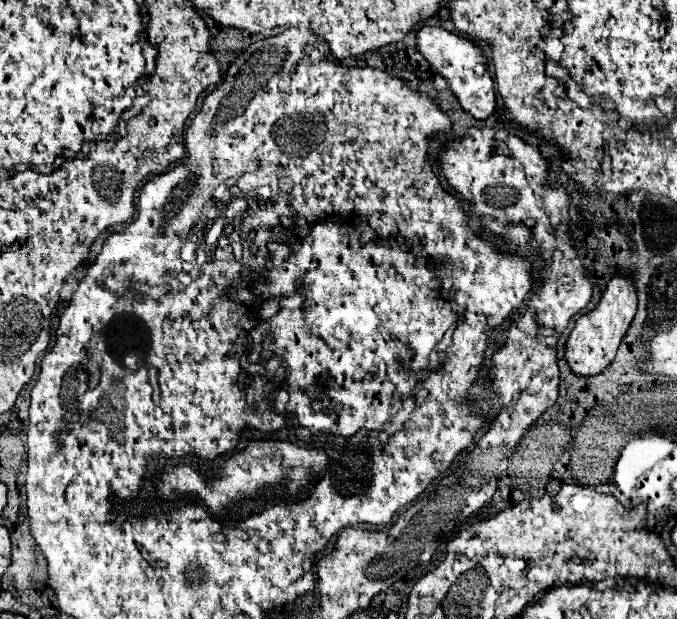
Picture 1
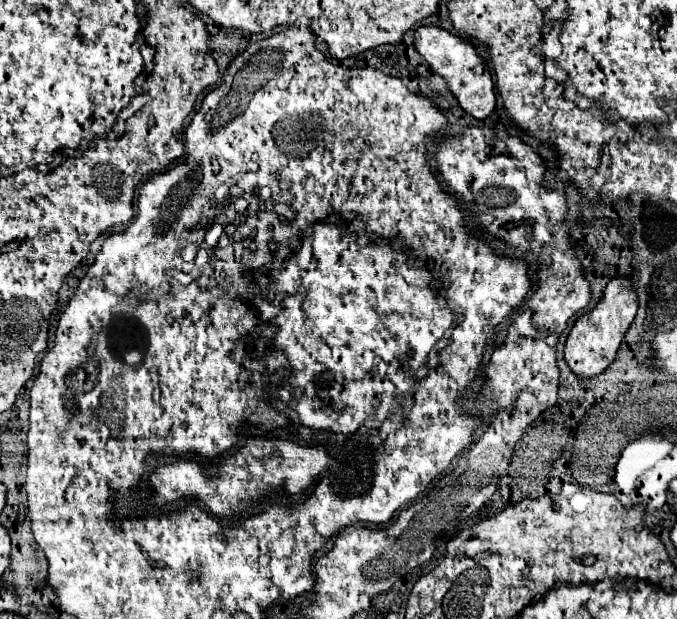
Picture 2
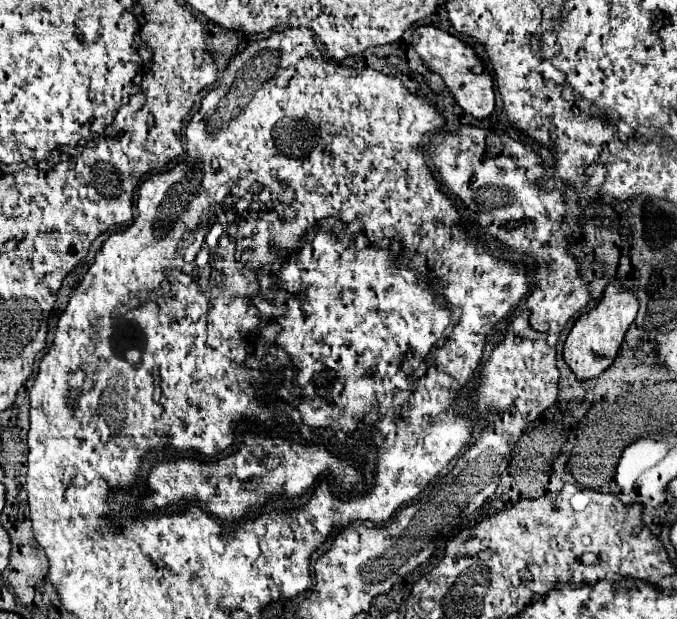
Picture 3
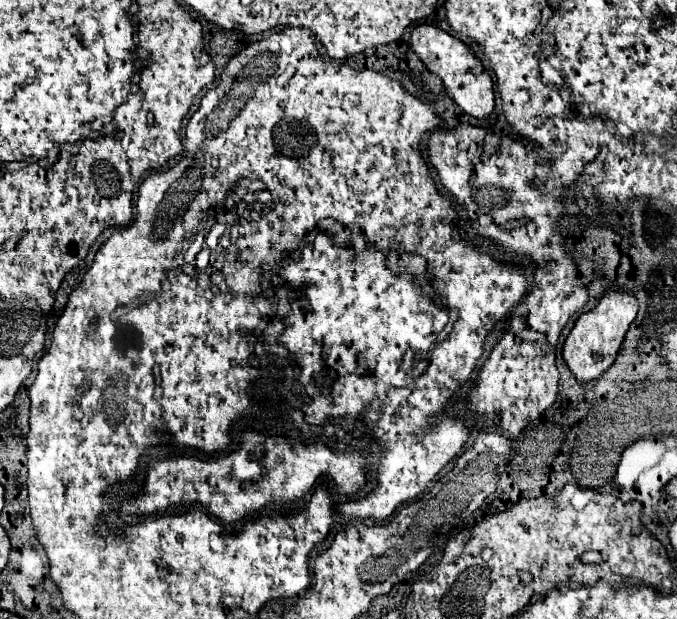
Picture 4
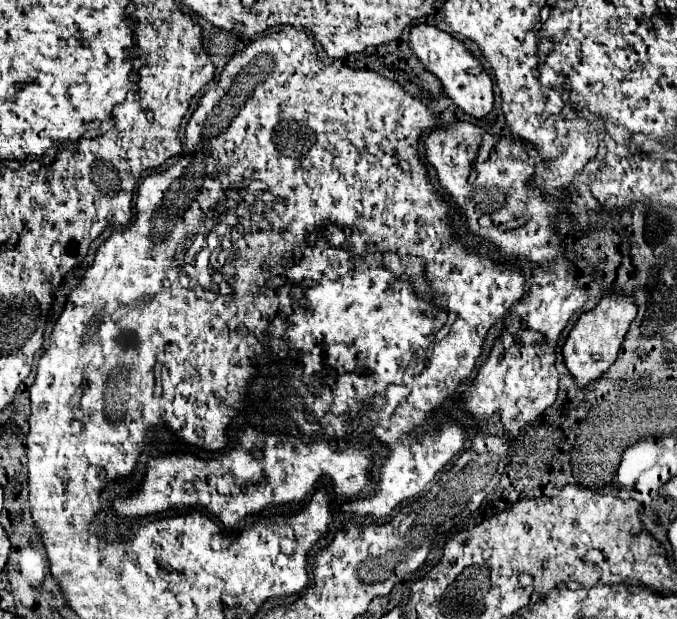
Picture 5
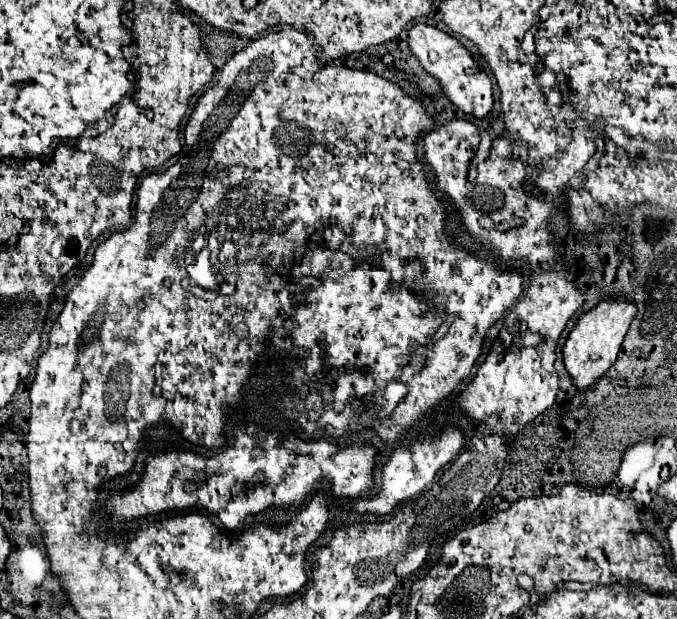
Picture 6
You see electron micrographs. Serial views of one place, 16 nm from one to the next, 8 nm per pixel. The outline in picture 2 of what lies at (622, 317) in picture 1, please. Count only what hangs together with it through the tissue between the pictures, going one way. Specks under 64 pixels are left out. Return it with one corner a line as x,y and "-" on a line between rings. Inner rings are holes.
612,280
606,290
602,300
598,302
598,306
586,314
582,314
572,332
568,334
568,340
564,344
564,360
568,362
570,370
578,376
578,378
594,378
598,374
602,374
616,358
616,352
624,340
624,334
628,330
628,326
632,324
634,316
638,312
638,300
636,294
632,292
632,288
628,288
628,284
624,284
622,280

